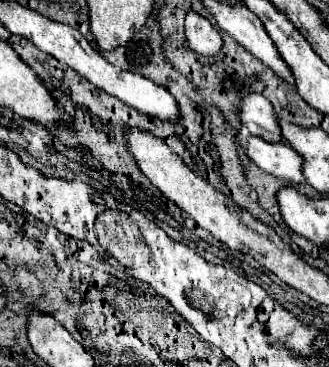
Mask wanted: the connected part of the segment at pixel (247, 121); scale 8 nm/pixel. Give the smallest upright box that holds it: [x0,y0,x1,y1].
[240,94,286,144]

